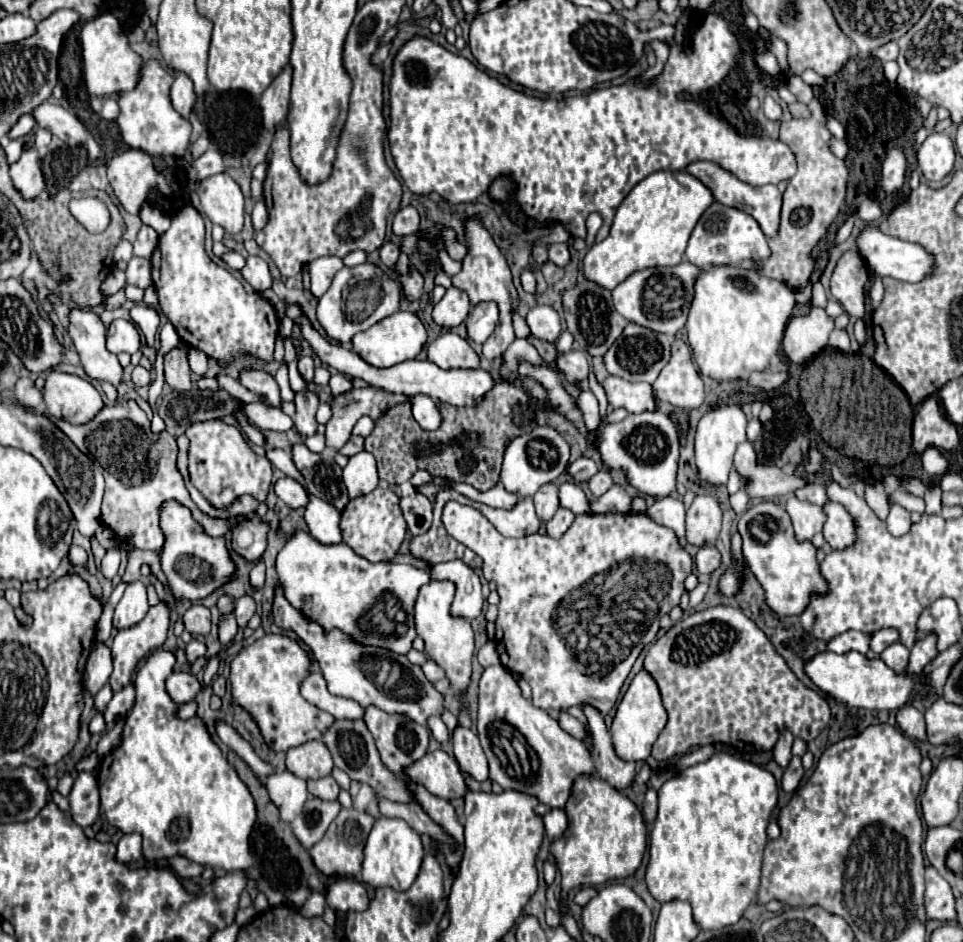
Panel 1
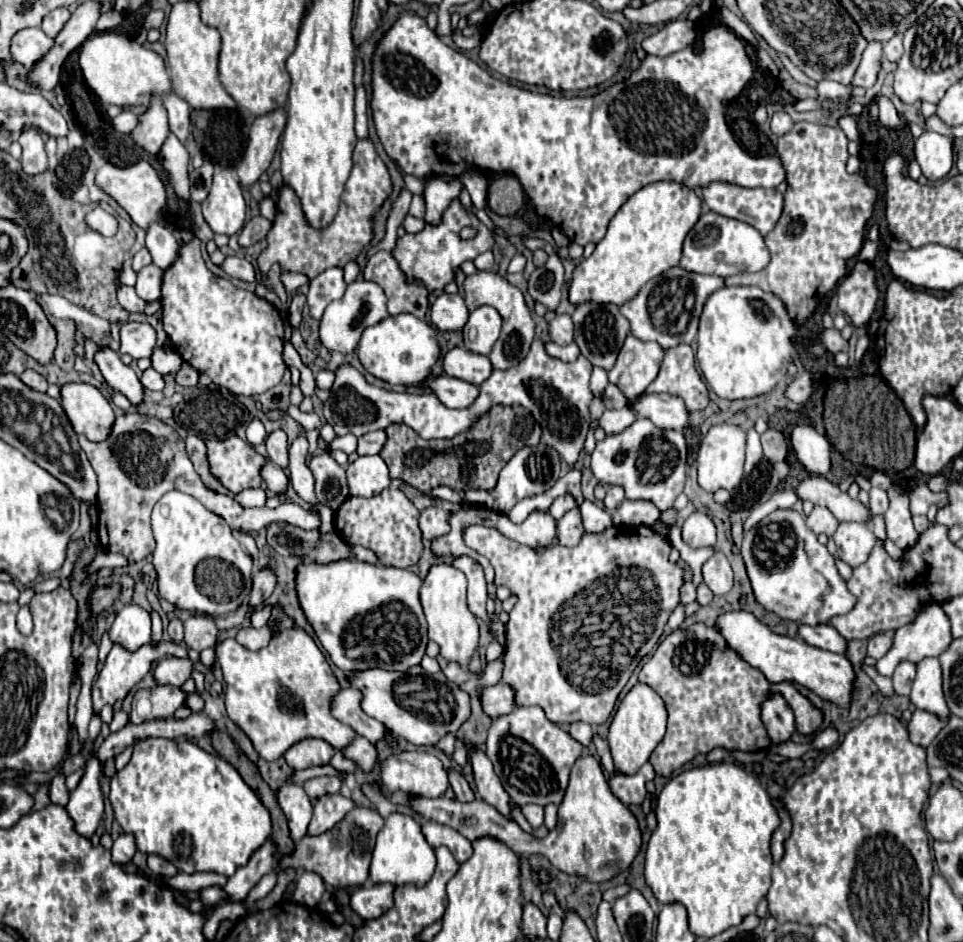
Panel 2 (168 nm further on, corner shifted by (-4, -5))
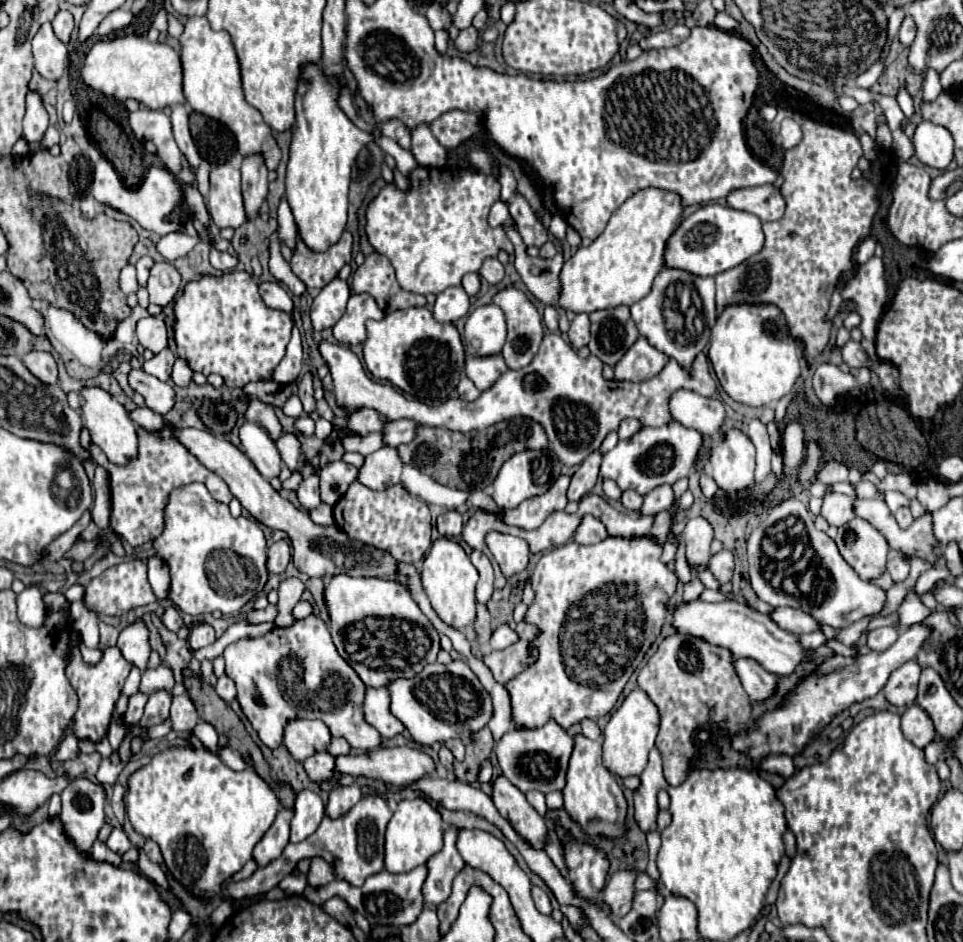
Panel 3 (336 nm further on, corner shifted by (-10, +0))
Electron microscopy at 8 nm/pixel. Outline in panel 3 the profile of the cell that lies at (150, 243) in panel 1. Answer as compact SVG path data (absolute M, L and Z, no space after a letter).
M144 256L144 258L140 258L140 260L136 262L136 270L138 270L138 284L140 284L142 288L146 288L148 272L150 272L152 264L154 264L154 260L152 260L150 256Z

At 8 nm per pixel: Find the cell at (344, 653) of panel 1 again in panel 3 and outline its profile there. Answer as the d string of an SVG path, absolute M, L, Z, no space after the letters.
M454 660L448 666L430 664L416 678L396 680L390 686L390 694L392 714L410 730L412 738L424 746L442 744L450 738L460 738L464 744L470 744L472 736L492 718L492 700L464 660Z

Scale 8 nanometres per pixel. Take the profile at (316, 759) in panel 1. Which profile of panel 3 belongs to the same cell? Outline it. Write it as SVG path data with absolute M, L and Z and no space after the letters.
M292 718L284 726L284 746L300 762L304 762L304 758L312 756L314 752L326 750L328 742L330 742L330 730L320 720Z

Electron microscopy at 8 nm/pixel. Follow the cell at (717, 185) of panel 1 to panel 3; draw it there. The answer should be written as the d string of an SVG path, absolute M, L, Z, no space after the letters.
M772 184L734 190L726 200L732 208L750 212L762 222L782 218L784 214L784 198L780 198L780 190L776 190Z

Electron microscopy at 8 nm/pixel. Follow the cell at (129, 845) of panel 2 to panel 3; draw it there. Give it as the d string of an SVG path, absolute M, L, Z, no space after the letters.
M114 828L112 834L110 834L110 838L106 840L106 846L108 846L112 852L116 852L116 854L124 854L124 852L132 846L132 842L128 840L128 836L124 834L122 828Z

